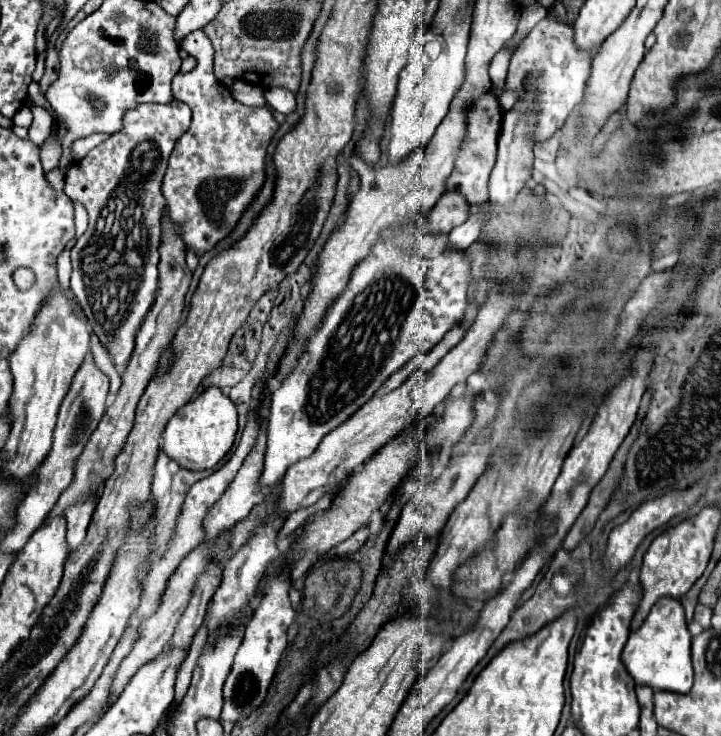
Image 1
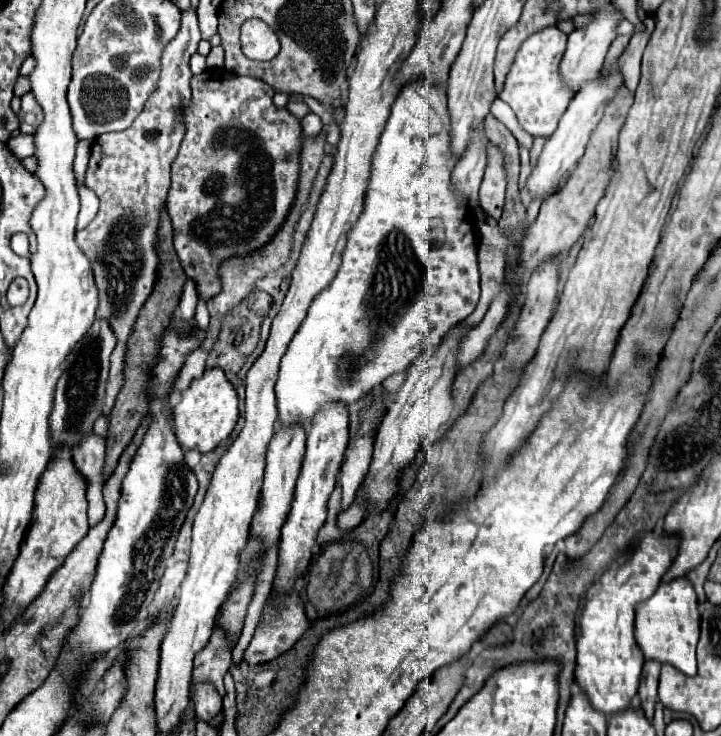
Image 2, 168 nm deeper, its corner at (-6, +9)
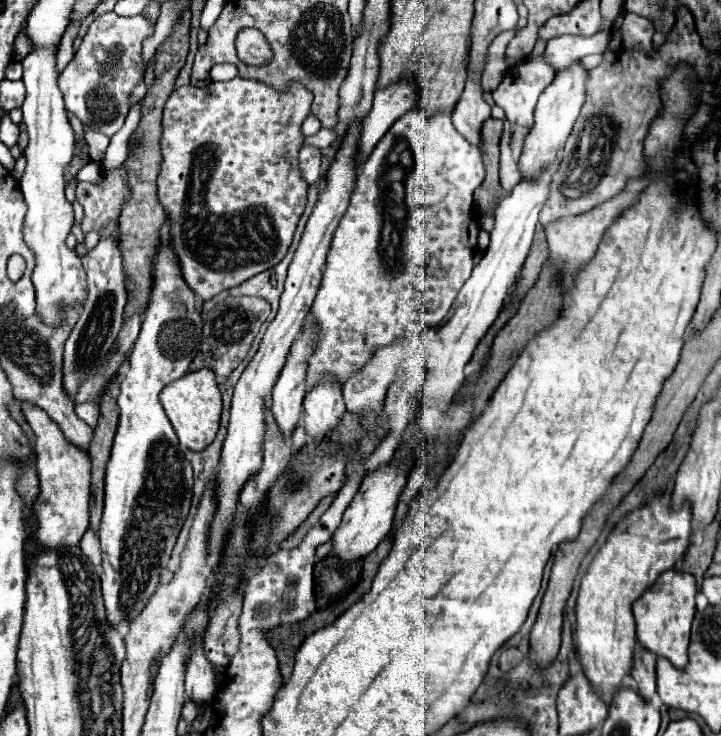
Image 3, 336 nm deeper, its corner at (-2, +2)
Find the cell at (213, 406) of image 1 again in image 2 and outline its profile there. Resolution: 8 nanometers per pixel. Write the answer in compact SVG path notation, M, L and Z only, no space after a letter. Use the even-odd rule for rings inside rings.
M208 368L200 378L194 378L174 406L174 432L184 450L210 452L222 444L234 430L238 420L238 396L220 368Z

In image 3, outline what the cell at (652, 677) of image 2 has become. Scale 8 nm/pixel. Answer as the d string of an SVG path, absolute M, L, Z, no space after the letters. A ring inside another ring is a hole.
M638 645L630 675L636 681L640 697L644 701L650 701L656 695L656 655L648 653Z

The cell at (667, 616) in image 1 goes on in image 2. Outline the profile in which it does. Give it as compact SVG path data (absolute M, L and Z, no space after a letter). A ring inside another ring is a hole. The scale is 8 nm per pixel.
M674 578L672 582L662 582L658 590L636 606L636 642L644 652L644 658L658 660L662 664L672 664L686 676L696 674L696 642L700 636L700 614L698 600L692 582L684 578Z

